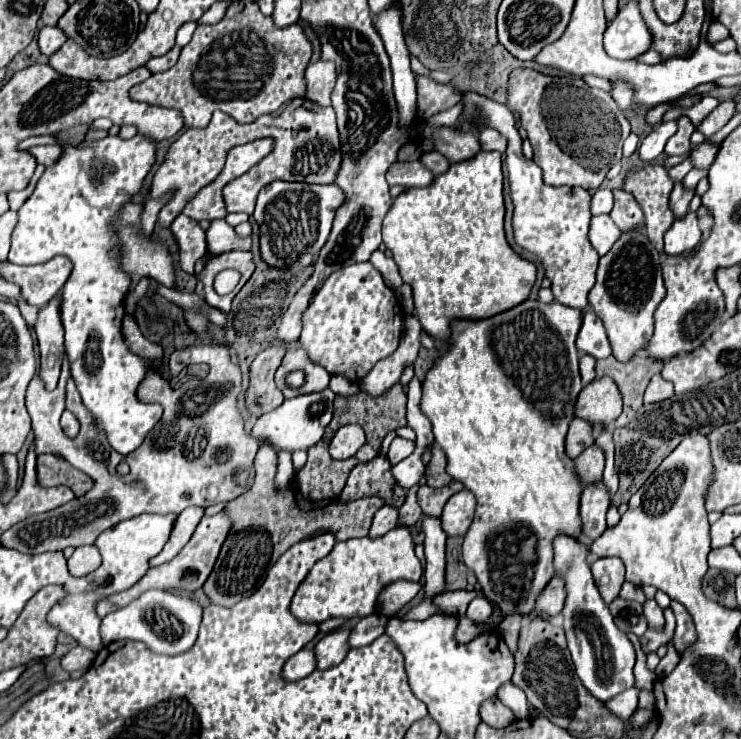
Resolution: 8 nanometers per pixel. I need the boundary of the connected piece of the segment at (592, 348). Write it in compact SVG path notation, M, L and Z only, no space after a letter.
M584 310L582 328L576 338L576 346L578 346L578 350L582 350L594 358L608 358L612 354L602 321L600 318L596 318L596 314L592 310Z

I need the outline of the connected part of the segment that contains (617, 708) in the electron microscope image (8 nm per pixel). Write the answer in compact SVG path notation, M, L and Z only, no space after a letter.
M630 688L622 694L618 694L616 698L612 698L612 702L606 702L604 704L614 716L622 718L624 722L628 722L628 718L634 714L636 706L638 706L638 690L636 688Z

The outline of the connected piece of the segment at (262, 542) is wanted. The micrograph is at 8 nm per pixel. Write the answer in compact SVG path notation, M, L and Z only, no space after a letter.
M260 446L254 460L256 480L252 488L244 496L238 496L236 500L228 502L224 508L224 512L228 512L228 518L232 520L232 532L228 532L228 538L220 550L216 566L202 586L204 594L208 596L212 604L230 608L236 602L252 596L262 586L270 566L294 542L300 542L320 530L332 532L338 540L366 536L372 524L374 512L384 506L384 502L376 496L342 504L338 500L312 502L312 500L306 500L300 492L296 498L294 488L278 492L274 488L276 464L278 464L276 452L270 446Z

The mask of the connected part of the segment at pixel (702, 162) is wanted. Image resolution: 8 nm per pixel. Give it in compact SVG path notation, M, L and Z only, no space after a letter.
M704 140L704 144L694 146L694 150L690 154L690 160L692 160L696 170L706 170L714 162L716 152L718 152L718 144L712 144L710 140Z

